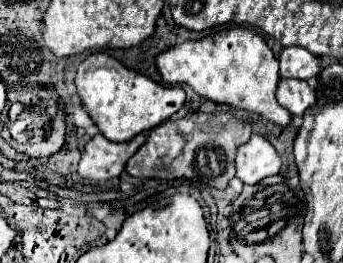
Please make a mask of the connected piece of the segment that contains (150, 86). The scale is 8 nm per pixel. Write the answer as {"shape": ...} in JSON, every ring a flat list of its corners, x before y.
{"shape":[[95,52,79,64,75,84,87,114,93,118,101,134,111,142,127,142,137,134,159,126,161,122,169,120,185,102,185,92,181,86,159,84,143,74,137,74,135,70,125,68,105,52]]}

